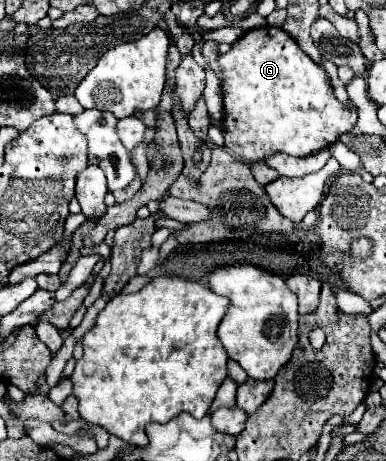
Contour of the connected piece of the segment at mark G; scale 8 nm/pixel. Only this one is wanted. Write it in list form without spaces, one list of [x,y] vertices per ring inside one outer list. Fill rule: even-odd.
[[[260,27],[260,29],[250,29],[246,31],[234,45],[228,53],[222,53],[220,55],[220,65],[224,67],[224,81],[222,81],[222,95],[224,95],[224,141],[226,145],[238,155],[242,157],[246,163],[256,163],[256,161],[262,161],[264,155],[268,153],[274,153],[274,151],[282,151],[282,153],[288,153],[288,155],[294,155],[294,157],[306,157],[310,153],[316,153],[328,145],[332,145],[336,141],[336,137],[344,131],[350,131],[356,123],[356,109],[348,109],[344,107],[342,103],[336,101],[334,97],[334,91],[332,91],[332,85],[330,85],[330,79],[326,75],[326,71],[322,67],[318,67],[308,55],[304,55],[304,51],[300,51],[298,43],[282,29],[278,27]]]

